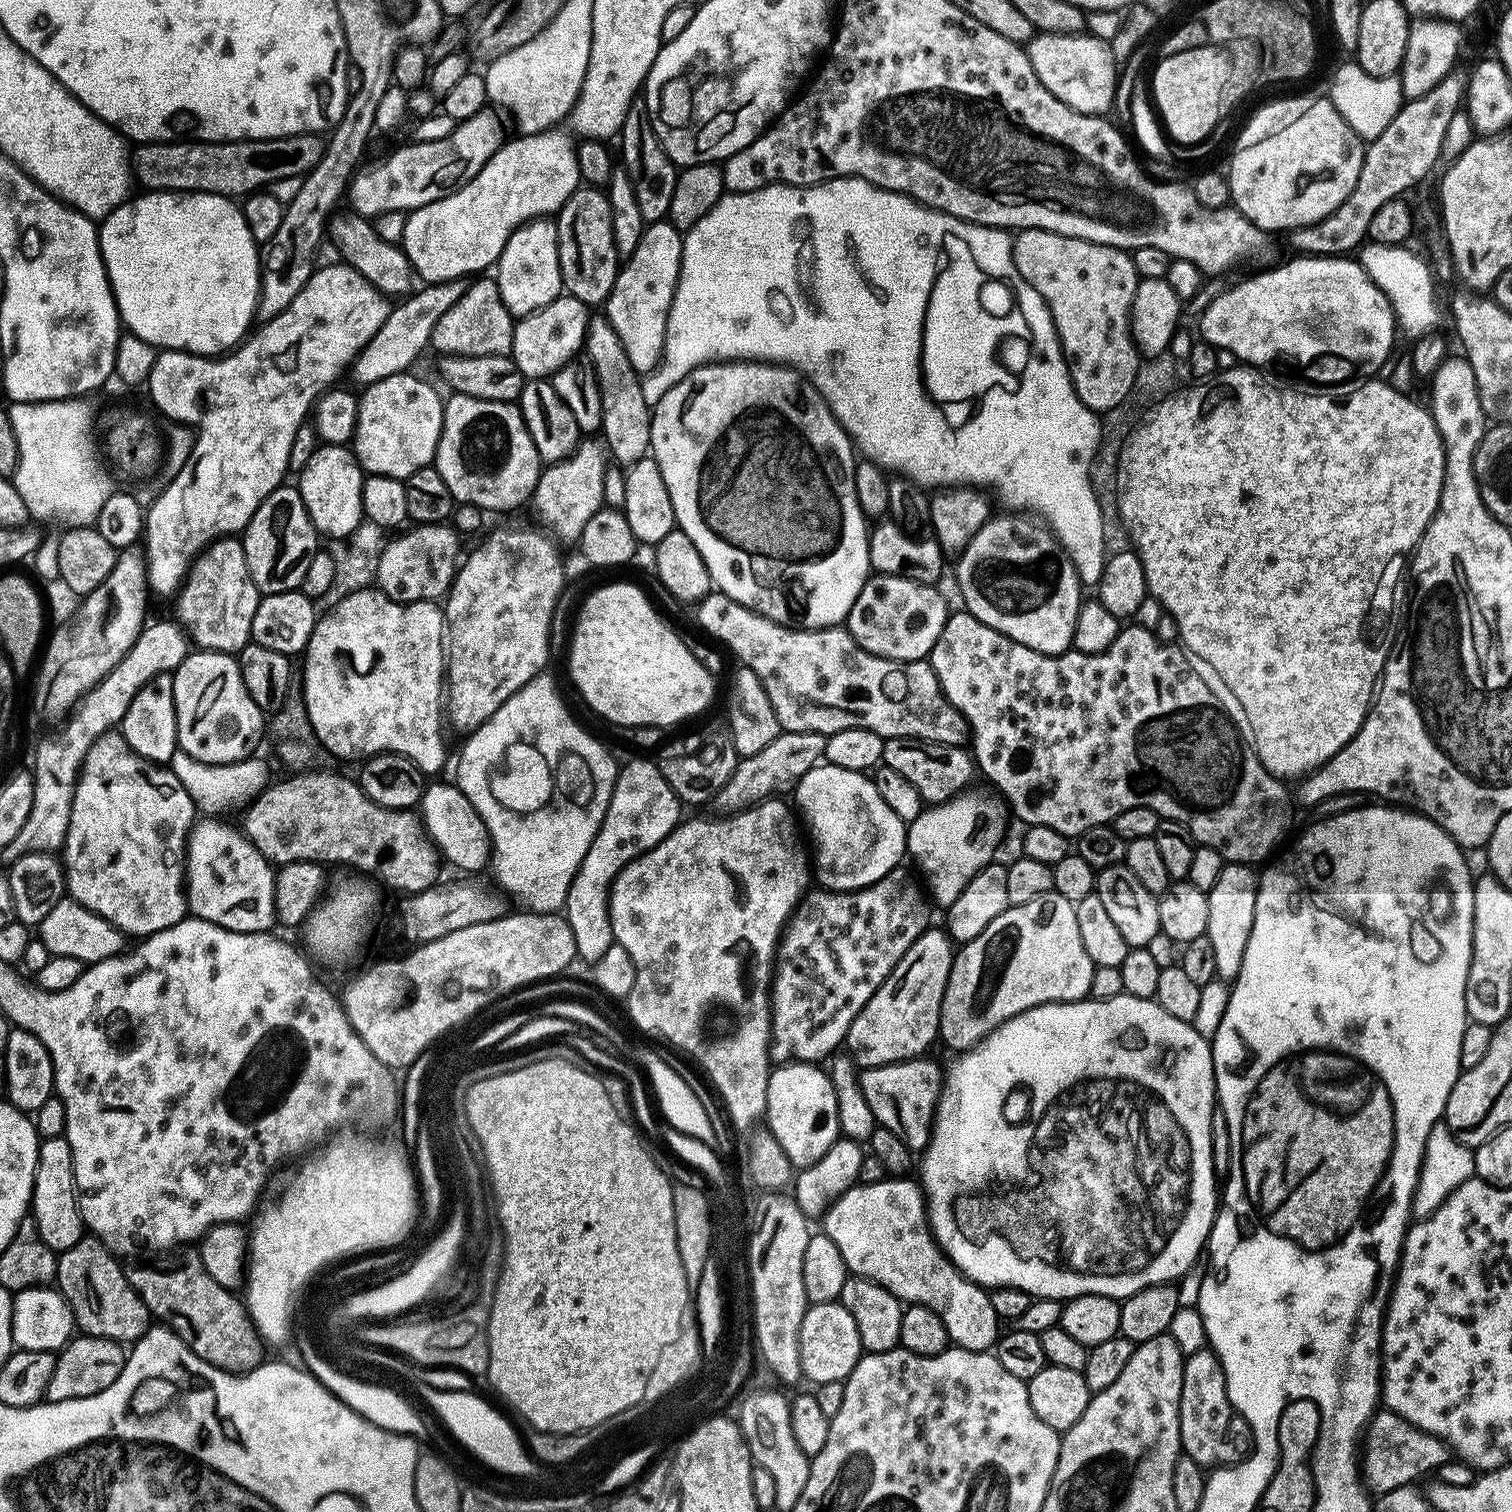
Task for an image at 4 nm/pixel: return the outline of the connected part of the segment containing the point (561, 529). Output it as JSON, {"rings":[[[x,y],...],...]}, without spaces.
{"rings":[[[596,438],[581,439],[576,445],[576,451],[568,459],[547,465],[541,471],[540,481],[536,484],[534,504],[536,500],[541,518],[561,541],[579,541],[586,522],[590,522],[590,518],[594,518],[594,514],[605,507],[604,476],[610,467],[610,460],[606,455],[605,445],[599,439],[592,439]]]}

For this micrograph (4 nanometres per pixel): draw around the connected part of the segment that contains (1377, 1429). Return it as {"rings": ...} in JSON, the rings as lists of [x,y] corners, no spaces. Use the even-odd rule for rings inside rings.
{"rings":[[[1391,1410],[1377,1411],[1372,1417],[1366,1430],[1366,1448],[1367,1444],[1368,1450],[1362,1454],[1362,1474],[1367,1487],[1376,1494],[1411,1485],[1423,1472],[1435,1473],[1450,1460],[1450,1448],[1444,1440],[1415,1428]]]}

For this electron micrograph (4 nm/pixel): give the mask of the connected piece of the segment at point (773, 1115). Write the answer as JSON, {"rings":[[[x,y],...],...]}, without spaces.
{"rings":[[[784,1062],[768,1073],[766,1090],[767,1131],[786,1150],[793,1169],[810,1167],[841,1135],[838,1102],[834,1098],[832,1080],[823,1067],[812,1062]]]}

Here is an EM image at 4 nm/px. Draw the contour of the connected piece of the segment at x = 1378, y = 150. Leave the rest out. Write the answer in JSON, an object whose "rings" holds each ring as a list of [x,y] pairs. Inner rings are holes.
{"rings":[[[1453,70],[1424,96],[1417,100],[1408,100],[1400,109],[1400,113],[1374,138],[1364,149],[1362,174],[1358,174],[1358,182],[1354,182],[1354,190],[1350,190],[1350,198],[1338,206],[1316,224],[1307,224],[1305,228],[1294,228],[1287,233],[1288,244],[1293,253],[1300,256],[1339,256],[1352,254],[1365,243],[1370,222],[1378,209],[1386,206],[1386,202],[1405,195],[1407,188],[1415,186],[1419,180],[1428,176],[1428,171],[1441,159],[1443,138],[1446,137],[1447,126],[1454,114],[1461,111],[1466,100],[1469,73]]]}

